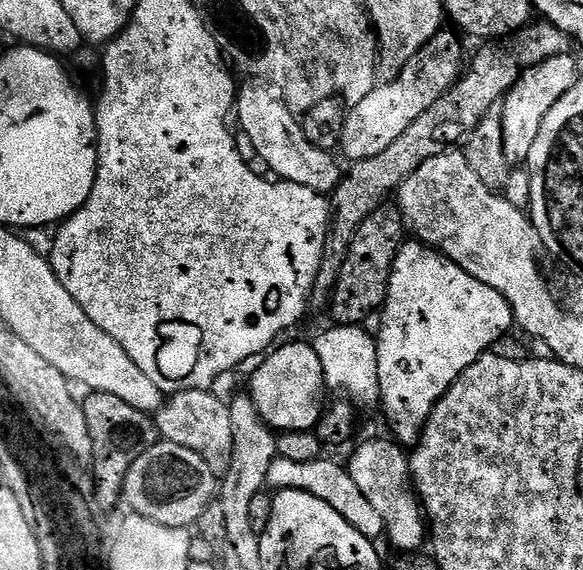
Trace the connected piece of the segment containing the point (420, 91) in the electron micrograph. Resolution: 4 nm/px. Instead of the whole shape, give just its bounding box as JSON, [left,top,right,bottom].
[339,31,465,161]

